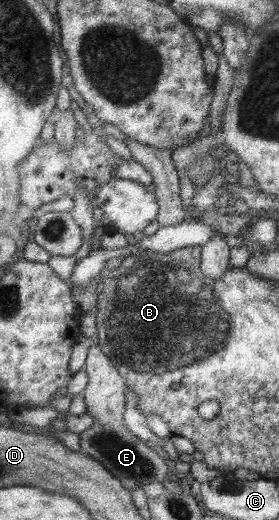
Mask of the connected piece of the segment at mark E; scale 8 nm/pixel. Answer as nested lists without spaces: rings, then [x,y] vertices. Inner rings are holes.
[[[96,344],[87,349],[87,356],[82,366],[87,375],[87,384],[83,389],[85,412],[93,417],[93,422],[78,434],[80,451],[94,461],[100,462],[128,491],[142,490],[147,502],[156,500],[166,494],[162,481],[166,479],[166,465],[160,455],[148,449],[126,426],[123,413],[127,407],[126,393],[128,390],[125,378],[118,373],[112,359],[101,352]]]

